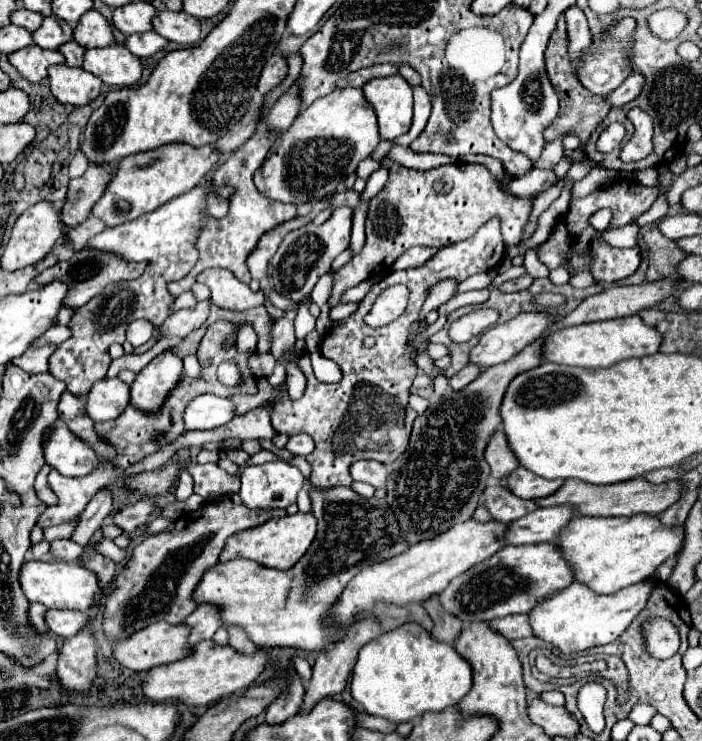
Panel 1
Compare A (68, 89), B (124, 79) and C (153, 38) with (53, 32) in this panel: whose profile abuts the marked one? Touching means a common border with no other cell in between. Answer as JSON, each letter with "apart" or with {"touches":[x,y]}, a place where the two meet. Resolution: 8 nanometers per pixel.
{"A":"apart","B":"apart","C":"apart"}

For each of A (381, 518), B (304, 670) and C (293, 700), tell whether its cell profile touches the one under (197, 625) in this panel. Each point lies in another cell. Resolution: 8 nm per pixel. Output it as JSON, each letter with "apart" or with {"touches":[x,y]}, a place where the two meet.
{"A":{"touches":[219,608]},"B":"apart","C":"apart"}

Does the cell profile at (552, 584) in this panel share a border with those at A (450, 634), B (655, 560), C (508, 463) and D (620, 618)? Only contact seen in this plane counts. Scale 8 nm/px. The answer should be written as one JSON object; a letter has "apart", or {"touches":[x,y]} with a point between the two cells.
{"A":{"touches":[448,611]},"B":{"touches":[566,559]},"C":"apart","D":{"touches":[549,597]}}

